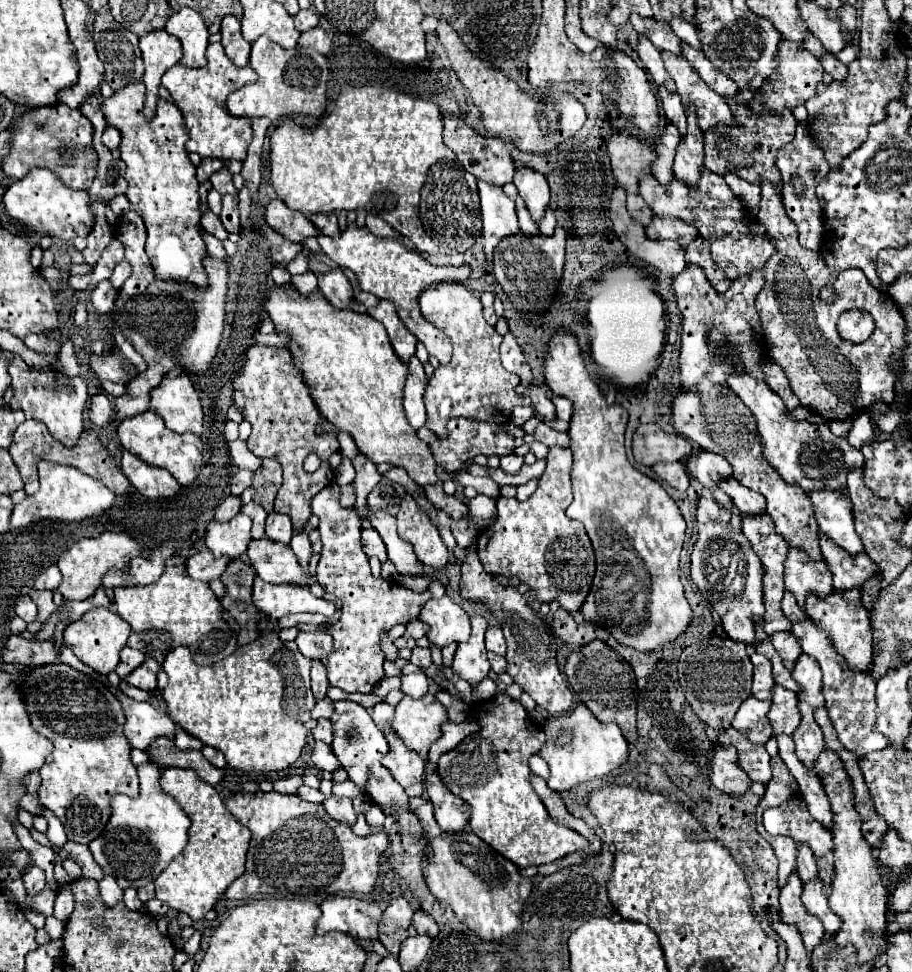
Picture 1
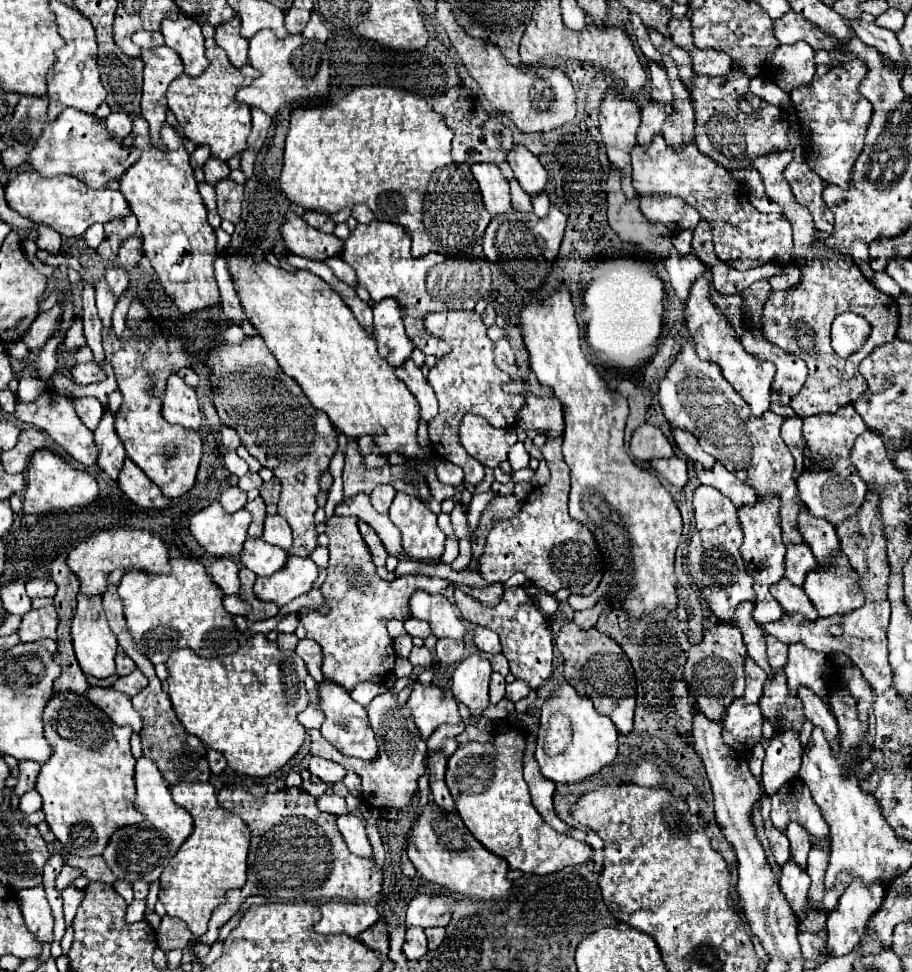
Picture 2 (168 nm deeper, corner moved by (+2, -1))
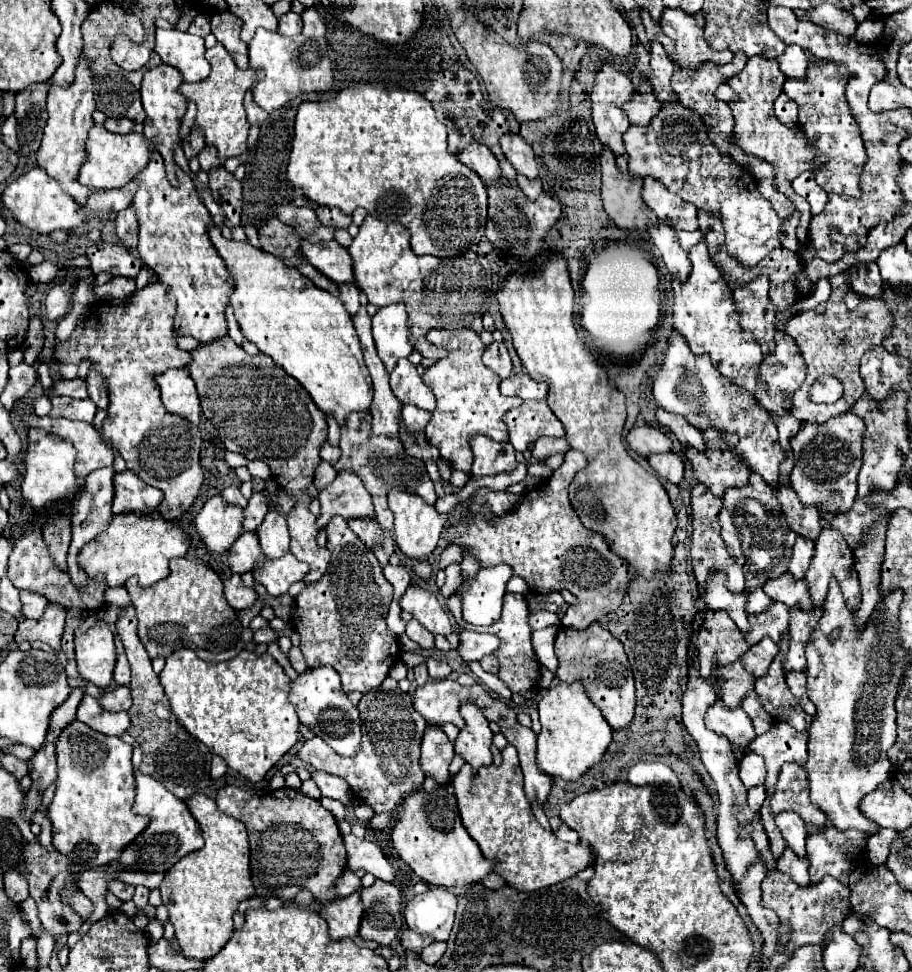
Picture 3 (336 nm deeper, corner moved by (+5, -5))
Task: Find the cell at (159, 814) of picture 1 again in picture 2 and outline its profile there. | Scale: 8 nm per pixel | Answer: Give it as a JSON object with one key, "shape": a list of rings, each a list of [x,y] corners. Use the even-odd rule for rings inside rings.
{"shape":[[[140,757],[136,761],[134,779],[136,787],[134,806],[144,815],[144,823],[118,829],[112,835],[102,857],[118,879],[124,879],[128,883],[146,879],[148,883],[152,883],[160,879],[164,867],[176,855],[180,845],[188,839],[194,825],[192,825],[192,815],[188,815],[188,811],[184,811],[180,805],[174,803],[170,787],[166,789],[164,777],[150,759]]]}

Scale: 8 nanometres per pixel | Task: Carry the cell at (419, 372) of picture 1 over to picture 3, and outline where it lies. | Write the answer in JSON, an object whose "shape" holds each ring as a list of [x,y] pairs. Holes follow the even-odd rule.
{"shape":[[[399,359],[397,367],[393,369],[391,389],[401,403],[415,405],[429,413],[435,411],[435,397],[433,397],[431,389],[419,377],[415,365],[409,363],[409,359]]]}

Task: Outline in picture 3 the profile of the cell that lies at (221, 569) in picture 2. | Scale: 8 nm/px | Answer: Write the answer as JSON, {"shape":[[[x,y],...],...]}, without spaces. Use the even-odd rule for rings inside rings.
{"shape":[[[233,575],[225,579],[225,599],[233,609],[243,611],[243,609],[249,609],[257,601],[257,593],[255,589],[245,587],[239,575]]]}

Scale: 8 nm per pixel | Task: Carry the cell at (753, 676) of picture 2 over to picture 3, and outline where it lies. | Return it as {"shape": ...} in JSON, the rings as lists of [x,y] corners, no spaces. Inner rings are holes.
{"shape":[[[739,661],[731,663],[729,667],[723,667],[719,671],[719,679],[721,679],[721,687],[723,687],[721,701],[727,707],[739,707],[741,701],[755,687],[755,677],[751,673],[747,673]]]}

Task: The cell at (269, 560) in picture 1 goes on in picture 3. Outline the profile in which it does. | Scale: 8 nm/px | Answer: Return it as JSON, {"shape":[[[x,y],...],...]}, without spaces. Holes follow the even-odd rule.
{"shape":[[[241,533],[237,543],[229,549],[229,565],[233,573],[247,573],[253,571],[255,565],[261,561],[263,551],[255,533]]]}

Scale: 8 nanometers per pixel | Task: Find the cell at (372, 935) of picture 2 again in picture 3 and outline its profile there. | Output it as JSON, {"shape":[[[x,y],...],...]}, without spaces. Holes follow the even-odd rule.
{"shape":[[[377,879],[371,887],[361,889],[359,893],[365,907],[359,935],[365,941],[375,941],[377,945],[387,947],[397,937],[403,925],[403,917],[399,911],[399,889]]]}

